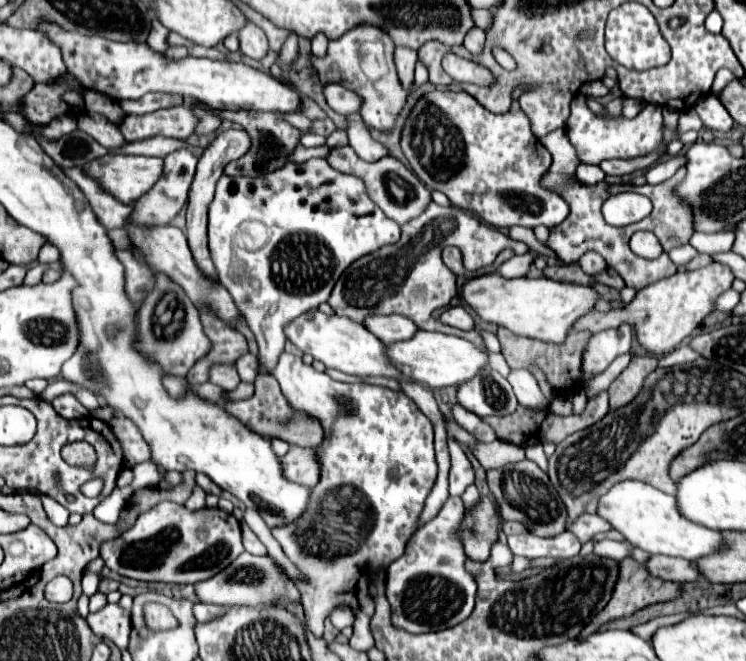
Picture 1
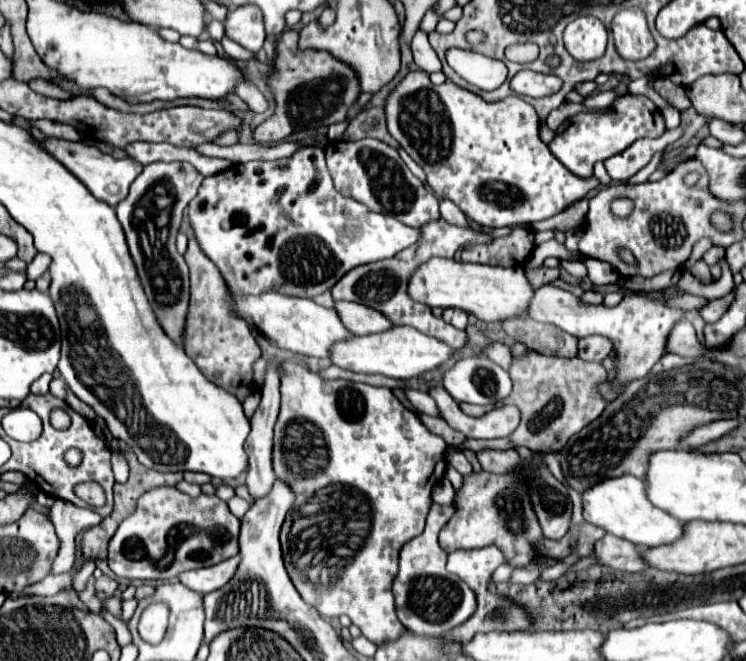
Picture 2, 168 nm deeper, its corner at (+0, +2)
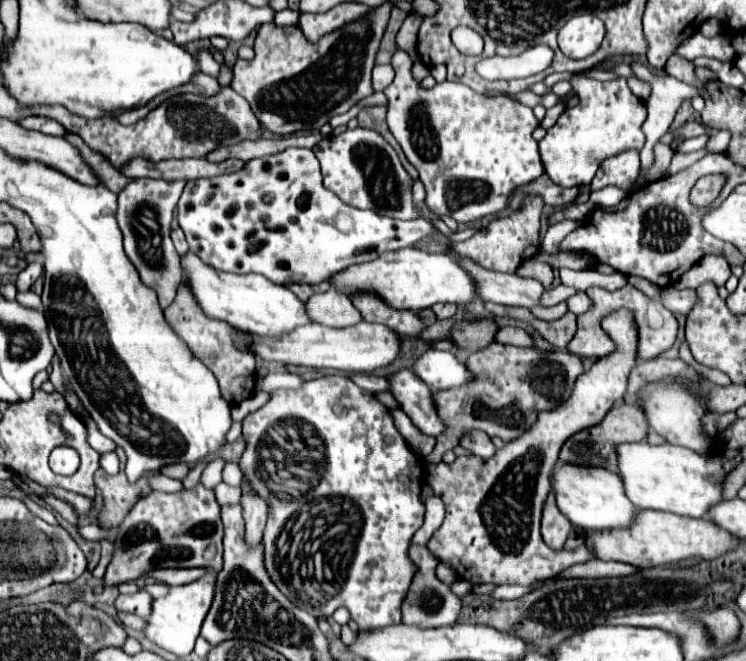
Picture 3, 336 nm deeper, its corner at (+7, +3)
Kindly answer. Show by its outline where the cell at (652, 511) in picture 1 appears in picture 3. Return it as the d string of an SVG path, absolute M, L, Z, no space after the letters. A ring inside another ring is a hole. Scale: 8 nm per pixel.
M561 465L553 471L553 491L557 495L557 507L573 523L573 527L581 531L613 531L631 527L633 519L637 519L639 509L629 503L629 497L623 489L625 485L621 485L621 477L601 467Z

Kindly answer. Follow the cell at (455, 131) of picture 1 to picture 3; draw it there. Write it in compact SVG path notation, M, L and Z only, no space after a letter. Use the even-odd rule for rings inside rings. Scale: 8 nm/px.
M397 51L391 65L395 69L395 79L383 91L387 95L387 125L405 157L419 171L419 179L427 191L425 203L437 217L449 215L457 223L471 223L495 215L509 205L509 197L517 187L529 185L545 173L537 141L531 137L533 129L539 125L531 107L505 95L479 95L463 83L443 81L433 89L425 89L415 81L411 73L413 61L405 51Z

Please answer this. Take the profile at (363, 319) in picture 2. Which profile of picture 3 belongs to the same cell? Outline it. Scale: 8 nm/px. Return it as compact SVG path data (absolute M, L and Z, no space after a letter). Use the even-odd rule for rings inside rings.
M331 287L327 293L319 293L313 295L307 303L307 313L315 323L321 323L325 327L333 327L333 329L341 329L341 327L351 327L361 323L361 311L357 311L357 307L353 307L351 299L337 291L335 287Z

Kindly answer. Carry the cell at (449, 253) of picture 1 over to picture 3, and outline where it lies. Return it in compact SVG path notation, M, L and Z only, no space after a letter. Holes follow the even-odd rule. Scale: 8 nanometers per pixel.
M527 197L523 203L523 209L519 213L513 213L509 217L493 219L485 229L475 233L471 239L463 243L453 245L453 253L459 257L467 257L473 263L497 271L497 273L515 273L515 269L535 257L539 253L539 219L541 219L541 207L543 201L539 197Z

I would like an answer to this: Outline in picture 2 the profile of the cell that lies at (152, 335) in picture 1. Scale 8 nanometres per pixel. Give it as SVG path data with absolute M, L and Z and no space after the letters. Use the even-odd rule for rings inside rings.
M154 162L144 166L142 174L132 182L130 194L116 206L118 220L124 228L132 260L146 290L146 296L156 312L164 332L182 344L184 322L188 312L188 266L176 250L176 234L182 222L184 208L196 196L204 176L190 164Z

